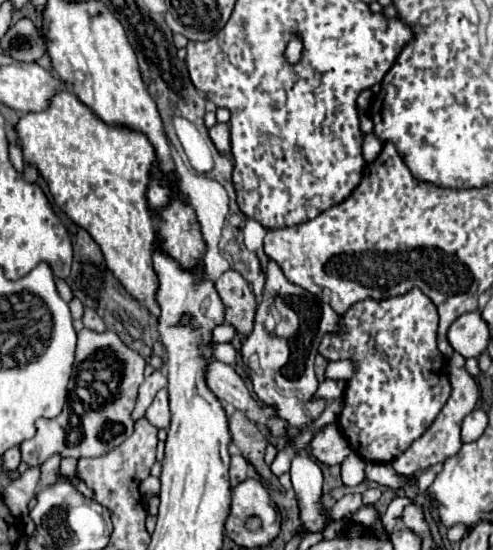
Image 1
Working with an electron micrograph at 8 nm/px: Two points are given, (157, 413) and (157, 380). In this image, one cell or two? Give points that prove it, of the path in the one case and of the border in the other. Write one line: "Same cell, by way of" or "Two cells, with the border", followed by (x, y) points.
Two cells, with the border (145, 416), (148, 407), (152, 404), (152, 401), (156, 396), (156, 393), (158, 393), (160, 389), (167, 388)

